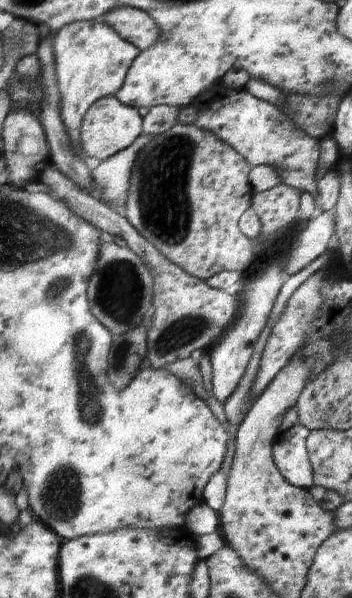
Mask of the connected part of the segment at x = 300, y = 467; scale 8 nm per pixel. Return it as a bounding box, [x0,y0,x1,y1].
[275,405,316,489]

